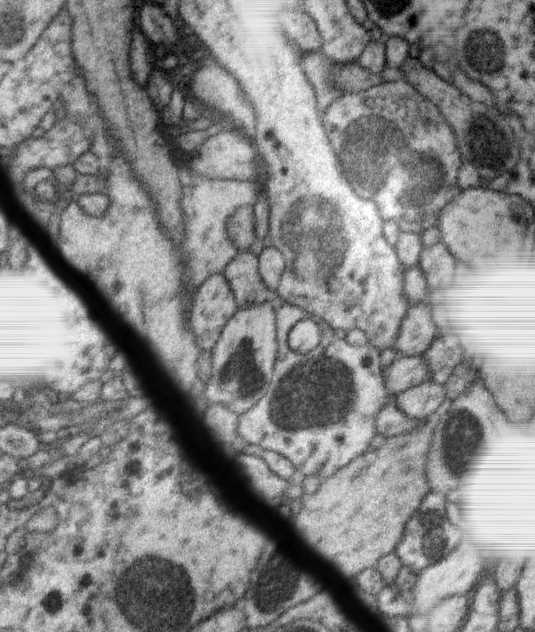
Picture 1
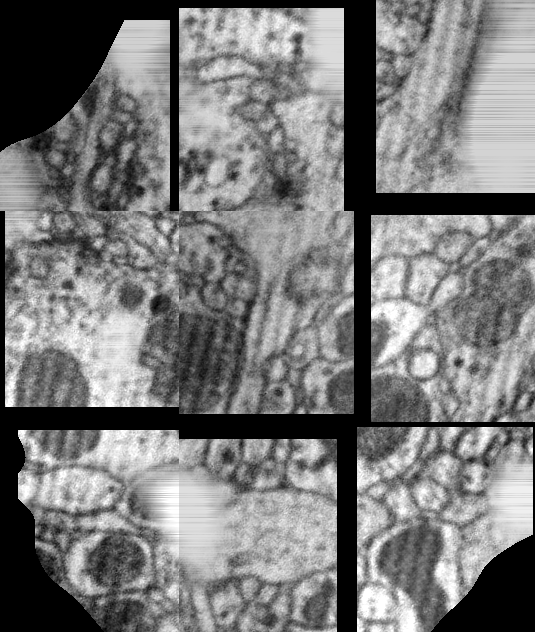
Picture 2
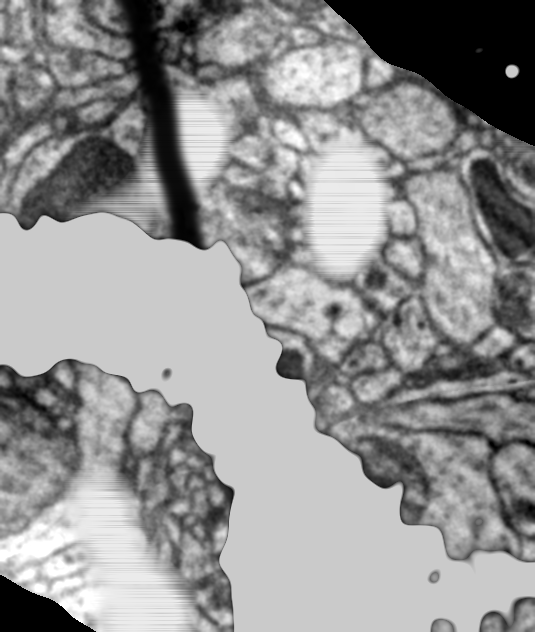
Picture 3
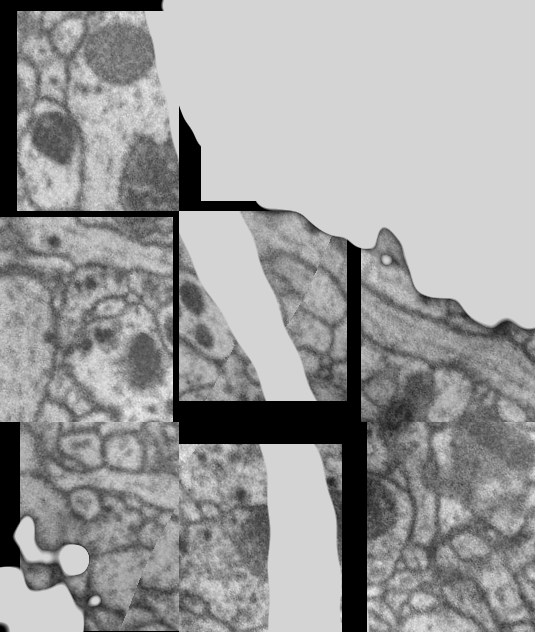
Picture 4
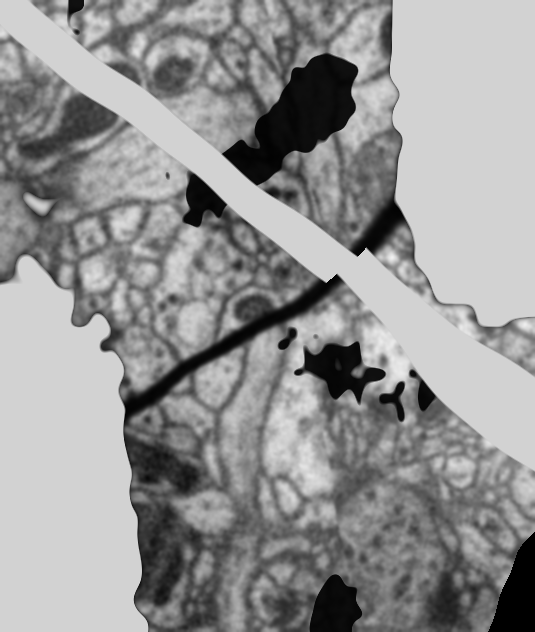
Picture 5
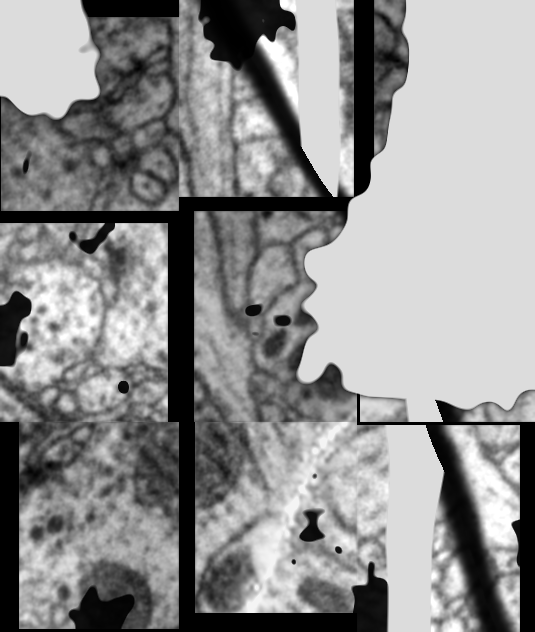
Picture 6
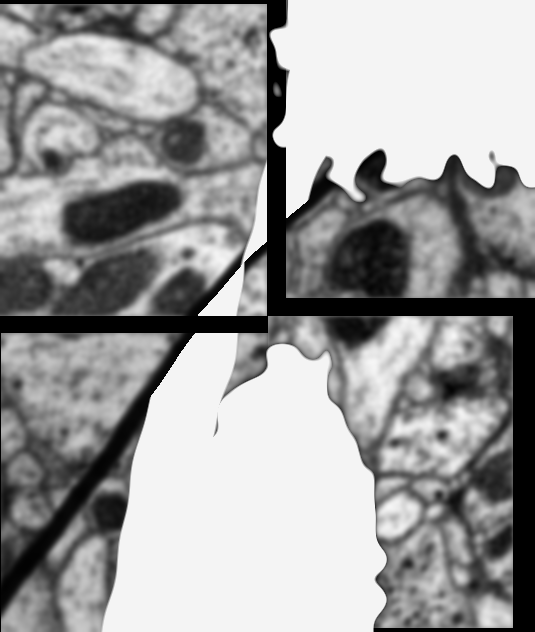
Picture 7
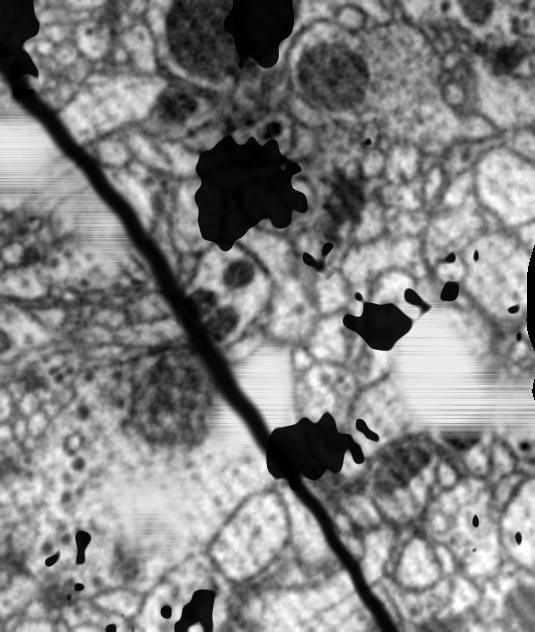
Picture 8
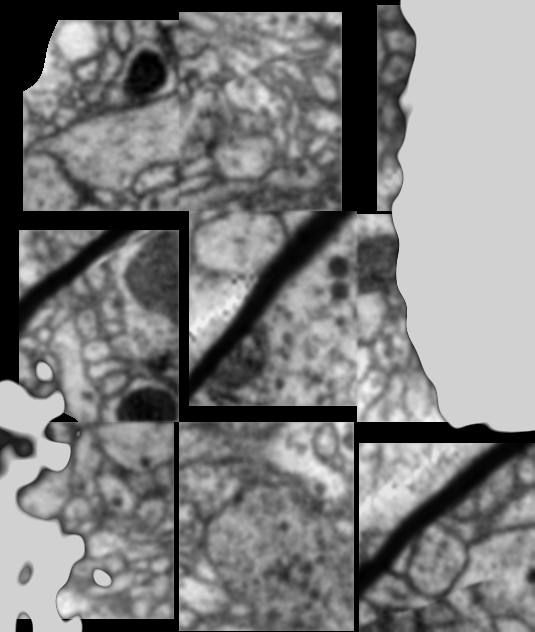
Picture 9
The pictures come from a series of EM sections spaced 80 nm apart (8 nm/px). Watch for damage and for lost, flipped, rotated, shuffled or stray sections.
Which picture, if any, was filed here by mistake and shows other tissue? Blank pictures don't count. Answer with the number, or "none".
7

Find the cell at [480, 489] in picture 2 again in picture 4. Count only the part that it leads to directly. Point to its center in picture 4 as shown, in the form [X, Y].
[83, 446]

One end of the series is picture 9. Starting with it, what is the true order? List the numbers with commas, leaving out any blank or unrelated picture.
9, 8, 3, 5, 4, 6, 1, 2

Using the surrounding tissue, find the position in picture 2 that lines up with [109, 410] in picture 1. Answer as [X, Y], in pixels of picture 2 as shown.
[150, 235]

